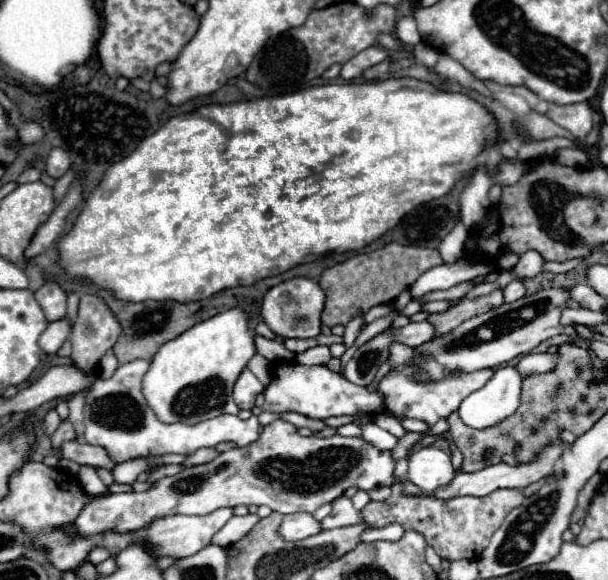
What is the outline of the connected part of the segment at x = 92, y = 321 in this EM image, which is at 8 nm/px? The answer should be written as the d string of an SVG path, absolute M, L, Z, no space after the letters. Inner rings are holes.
M85 293L81 297L81 301L79 301L77 321L73 323L73 331L71 331L71 343L73 343L71 359L73 359L73 363L79 365L83 371L91 373L93 365L99 363L99 359L105 355L105 351L113 349L113 345L117 343L121 333L123 333L123 327L117 321L117 317L111 313L109 305L99 295Z

